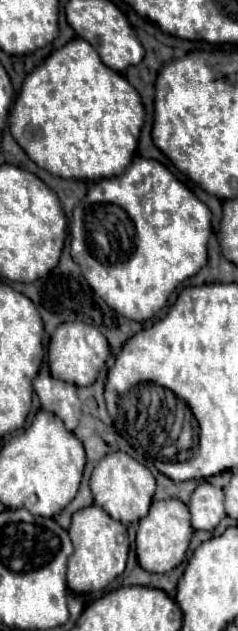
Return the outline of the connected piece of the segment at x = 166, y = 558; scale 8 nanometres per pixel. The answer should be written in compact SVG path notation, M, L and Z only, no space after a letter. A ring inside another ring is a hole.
M178 499L154 501L150 505L148 515L140 519L140 527L136 533L136 555L138 555L140 567L150 573L172 571L174 567L178 567L184 561L192 533L194 533L194 529L190 525L190 511L182 501L178 501Z

